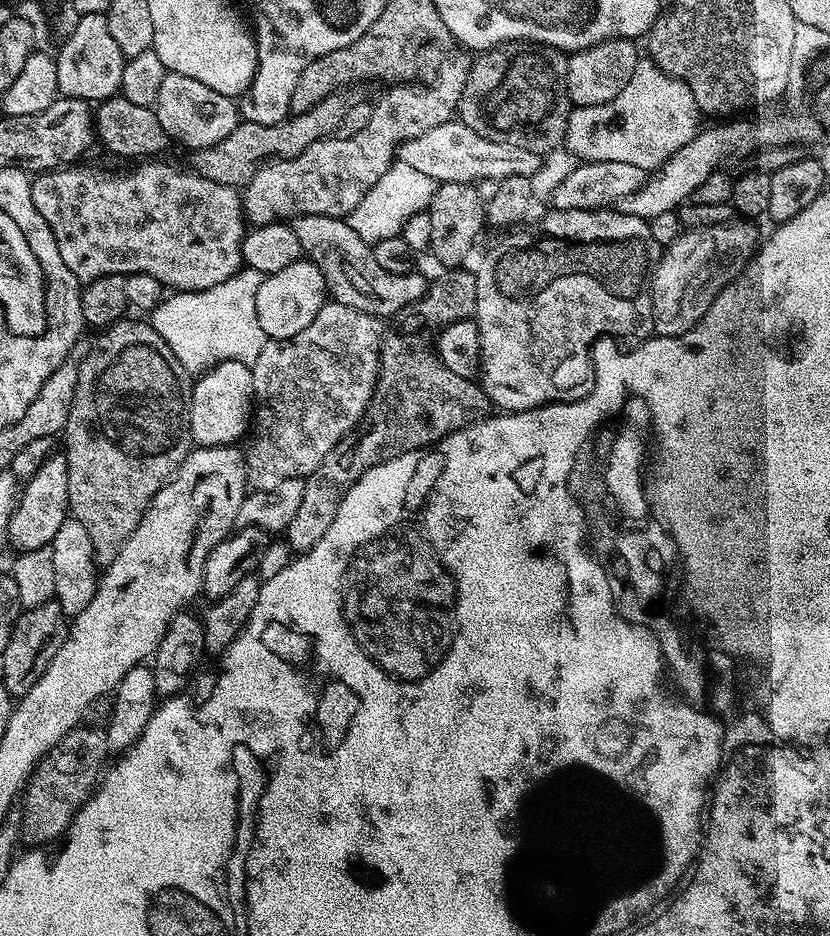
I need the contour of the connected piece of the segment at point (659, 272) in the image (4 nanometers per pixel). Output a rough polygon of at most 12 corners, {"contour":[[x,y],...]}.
{"contour":[[755,223],[684,230],[650,273],[655,335],[710,310],[755,256]]}

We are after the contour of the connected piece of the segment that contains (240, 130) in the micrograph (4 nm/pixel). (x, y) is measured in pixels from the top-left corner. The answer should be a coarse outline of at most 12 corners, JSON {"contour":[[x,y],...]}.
{"contour":[[339,88],[274,126],[237,123],[189,151],[195,175],[237,190],[263,164],[337,135],[362,100]]}

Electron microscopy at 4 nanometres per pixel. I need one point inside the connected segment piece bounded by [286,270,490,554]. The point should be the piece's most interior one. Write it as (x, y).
(416, 402)

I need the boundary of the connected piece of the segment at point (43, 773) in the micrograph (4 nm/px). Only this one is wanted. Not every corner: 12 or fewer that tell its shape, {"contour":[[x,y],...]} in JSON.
{"contour":[[103,727],[71,728],[22,793],[23,835],[59,841],[109,763]]}

